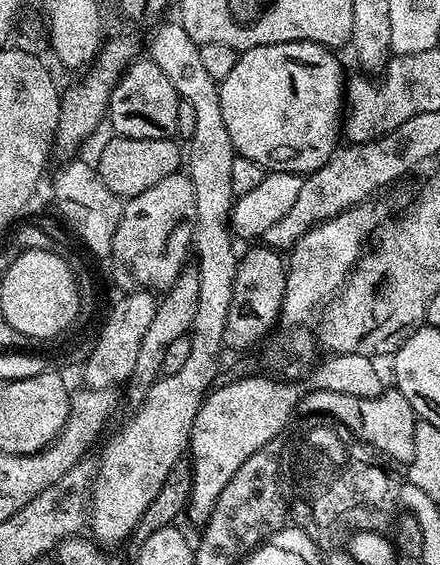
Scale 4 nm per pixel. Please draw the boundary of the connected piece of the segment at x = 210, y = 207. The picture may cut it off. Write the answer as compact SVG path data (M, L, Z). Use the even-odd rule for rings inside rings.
M178 23L160 25L152 42L146 45L147 56L174 83L174 91L181 101L188 101L194 107L194 135L186 145L186 172L194 183L194 211L196 212L196 226L192 229L192 248L200 262L195 264L198 271L198 308L194 315L190 339L190 356L178 371L164 373L150 387L144 402L135 408L136 414L109 439L103 442L104 450L100 453L100 461L96 465L96 482L92 484L92 504L90 506L90 533L97 542L105 541L108 545L116 545L123 537L131 538L136 532L138 519L154 503L154 495L162 491L162 483L166 475L189 452L192 444L192 428L194 419L202 407L204 398L213 388L212 380L220 369L220 352L225 352L224 332L226 331L226 315L230 315L230 299L234 299L234 275L236 274L237 242L230 228L232 219L232 202L236 200L236 192L232 185L232 164L237 151L232 145L230 131L226 131L226 119L222 119L222 103L220 102L220 86L210 74L206 72L202 63L200 46Z

